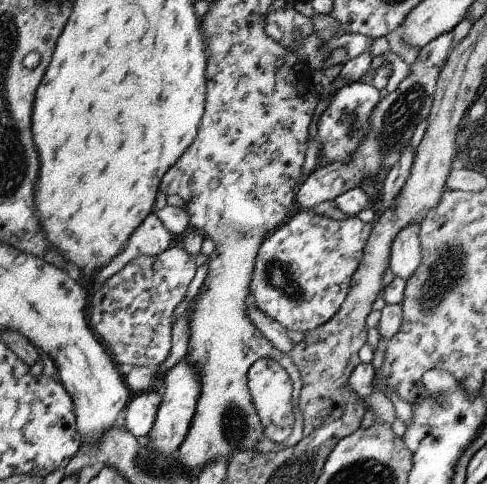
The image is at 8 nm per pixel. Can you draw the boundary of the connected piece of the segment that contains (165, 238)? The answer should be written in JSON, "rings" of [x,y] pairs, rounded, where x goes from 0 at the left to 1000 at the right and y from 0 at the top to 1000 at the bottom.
{"rings":[[[310,442],[277,475],[275,488],[263,498],[263,517],[255,517],[255,525],[246,525],[246,533],[238,533],[238,541],[230,541],[230,550],[218,550],[205,562],[201,583],[218,583],[226,570],[246,562],[251,550],[259,550],[279,531],[333,525],[341,514],[349,514],[349,500],[353,500],[353,481],[324,450],[324,442]]]}

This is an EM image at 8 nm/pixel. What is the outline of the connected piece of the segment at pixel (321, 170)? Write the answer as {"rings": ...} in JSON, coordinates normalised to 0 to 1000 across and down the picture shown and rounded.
{"rings":[[[928,64],[908,70],[883,93],[860,103],[856,124],[842,134],[844,151],[813,186],[797,192],[762,236],[756,281],[715,335],[678,335],[671,343],[649,345],[624,372],[606,401],[612,434],[637,434],[659,417],[686,417],[702,399],[741,388],[752,372],[782,370],[801,355],[825,322],[825,310],[842,302],[854,262],[881,242],[893,200],[893,176],[903,147],[928,103]]]}

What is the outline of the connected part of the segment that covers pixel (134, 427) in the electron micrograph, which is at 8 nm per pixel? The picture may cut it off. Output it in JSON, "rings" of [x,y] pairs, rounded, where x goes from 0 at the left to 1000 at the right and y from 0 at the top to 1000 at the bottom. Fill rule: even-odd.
{"rings":[[[333,798],[277,816],[255,855],[255,888],[271,901],[304,901],[318,884],[320,864],[335,826]]]}

